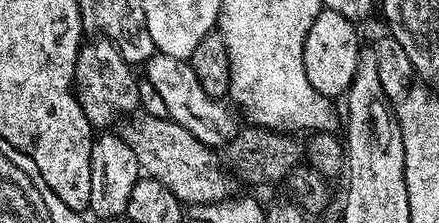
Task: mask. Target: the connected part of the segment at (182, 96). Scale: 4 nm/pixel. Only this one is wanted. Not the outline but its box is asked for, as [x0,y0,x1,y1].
[143,52,239,147]

